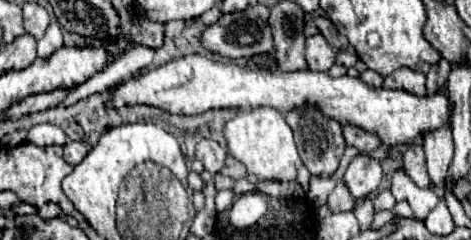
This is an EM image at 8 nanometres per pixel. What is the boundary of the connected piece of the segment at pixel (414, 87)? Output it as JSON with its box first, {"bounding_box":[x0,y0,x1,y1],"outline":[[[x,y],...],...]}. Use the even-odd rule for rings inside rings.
{"bounding_box":[383,67,427,97],"outline":[[[399,67],[391,75],[387,75],[383,87],[385,89],[403,89],[403,91],[409,91],[409,93],[419,95],[419,97],[427,95],[427,91],[425,91],[425,75],[419,73],[419,71],[409,69],[409,67]]]}

